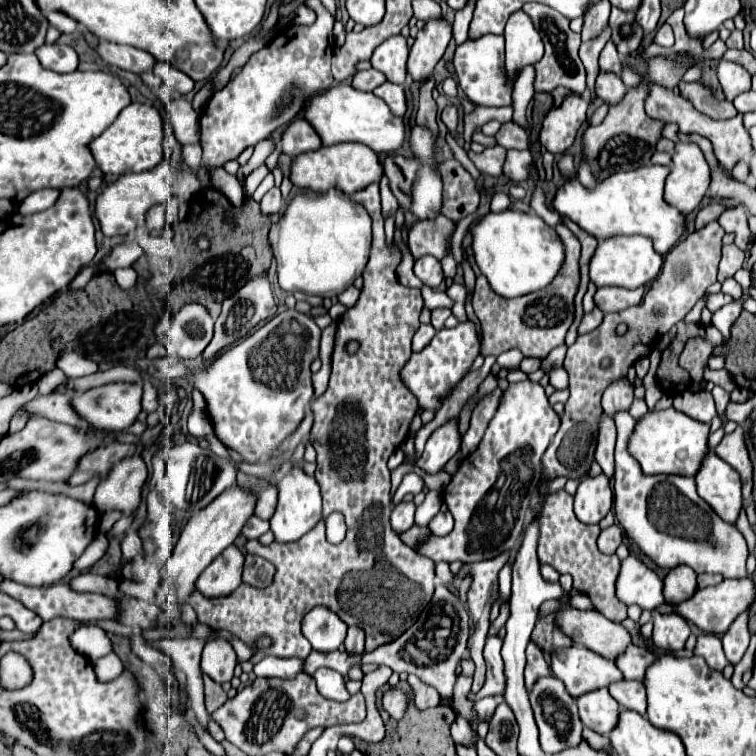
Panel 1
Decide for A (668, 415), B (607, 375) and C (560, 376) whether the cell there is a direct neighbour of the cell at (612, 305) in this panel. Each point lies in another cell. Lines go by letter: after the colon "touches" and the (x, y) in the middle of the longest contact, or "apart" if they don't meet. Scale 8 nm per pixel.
A: apart
B: touches (631, 306)
C: apart

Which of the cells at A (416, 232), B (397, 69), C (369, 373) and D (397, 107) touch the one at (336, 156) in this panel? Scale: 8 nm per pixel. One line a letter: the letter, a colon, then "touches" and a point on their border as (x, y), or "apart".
A: apart
B: apart
C: touches (364, 187)
D: apart

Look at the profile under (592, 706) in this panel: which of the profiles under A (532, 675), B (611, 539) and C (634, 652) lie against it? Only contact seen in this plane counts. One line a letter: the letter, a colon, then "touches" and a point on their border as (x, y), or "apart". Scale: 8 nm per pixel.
A: apart
B: apart
C: apart

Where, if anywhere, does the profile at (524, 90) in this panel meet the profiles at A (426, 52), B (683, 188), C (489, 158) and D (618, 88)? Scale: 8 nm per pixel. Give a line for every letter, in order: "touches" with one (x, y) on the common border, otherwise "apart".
A: apart
B: apart
C: apart
D: apart

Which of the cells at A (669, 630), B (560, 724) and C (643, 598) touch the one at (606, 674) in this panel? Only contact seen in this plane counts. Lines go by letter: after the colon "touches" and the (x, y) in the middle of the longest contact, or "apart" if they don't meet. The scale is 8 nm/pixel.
A: apart
B: touches (564, 685)
C: apart

